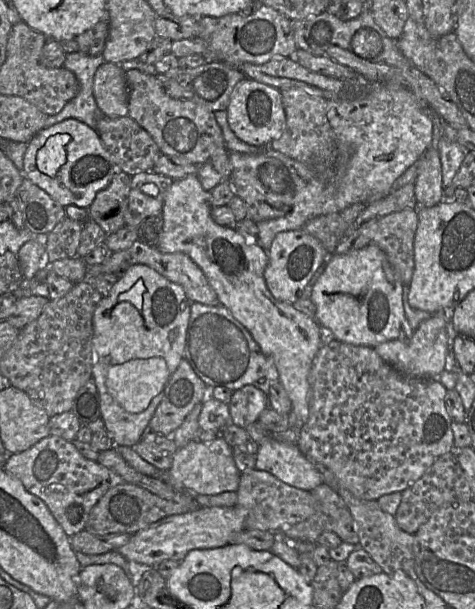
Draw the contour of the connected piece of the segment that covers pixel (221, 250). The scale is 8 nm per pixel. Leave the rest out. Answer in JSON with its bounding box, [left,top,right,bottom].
[156,174,323,424]

